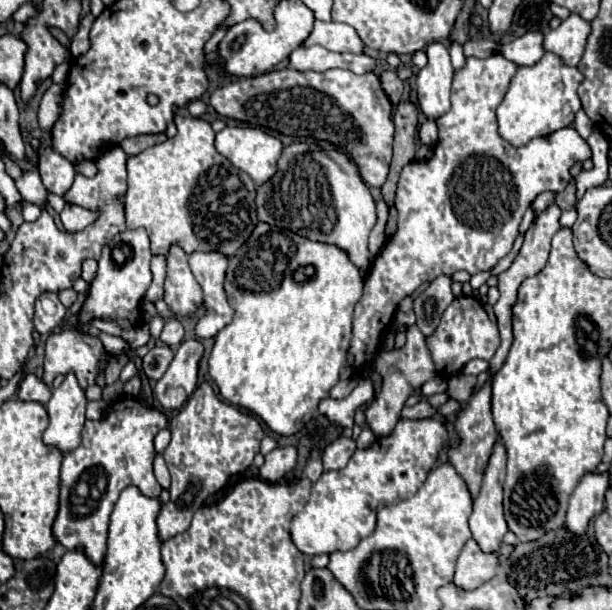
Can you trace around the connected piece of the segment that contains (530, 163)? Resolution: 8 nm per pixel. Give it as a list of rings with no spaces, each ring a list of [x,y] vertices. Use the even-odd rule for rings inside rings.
[[[496,52],[490,58],[466,58],[464,68],[454,72],[452,106],[436,120],[438,142],[434,146],[432,158],[424,162],[410,162],[400,174],[396,190],[398,230],[374,258],[364,280],[364,296],[354,310],[354,332],[346,362],[350,368],[358,370],[378,356],[380,340],[384,338],[386,326],[394,322],[392,318],[398,302],[420,288],[424,282],[430,282],[440,274],[452,276],[458,270],[466,270],[470,274],[490,270],[500,258],[504,258],[520,234],[522,216],[530,208],[532,200],[542,192],[562,192],[572,178],[570,168],[576,162],[590,158],[590,146],[580,138],[574,126],[560,128],[550,136],[534,138],[526,146],[518,148],[498,136],[496,108],[502,102],[516,70],[518,66],[514,62]]]

